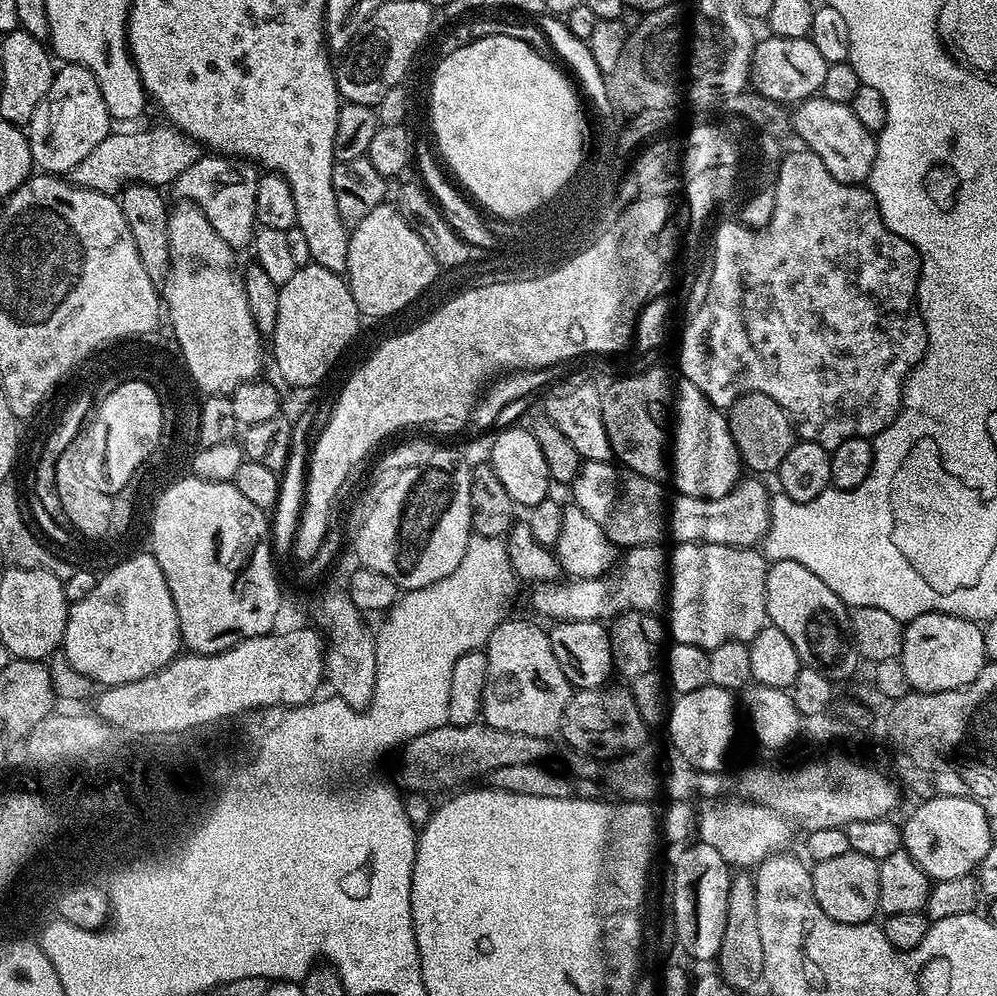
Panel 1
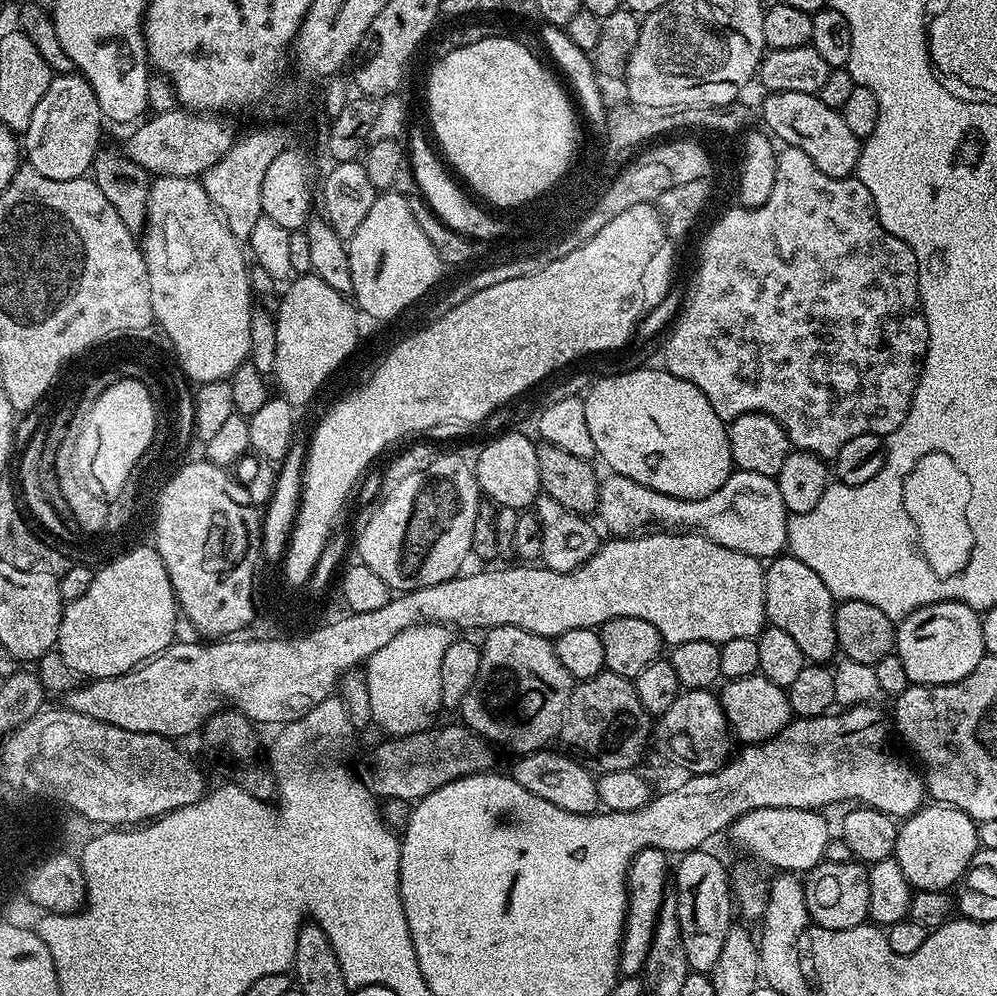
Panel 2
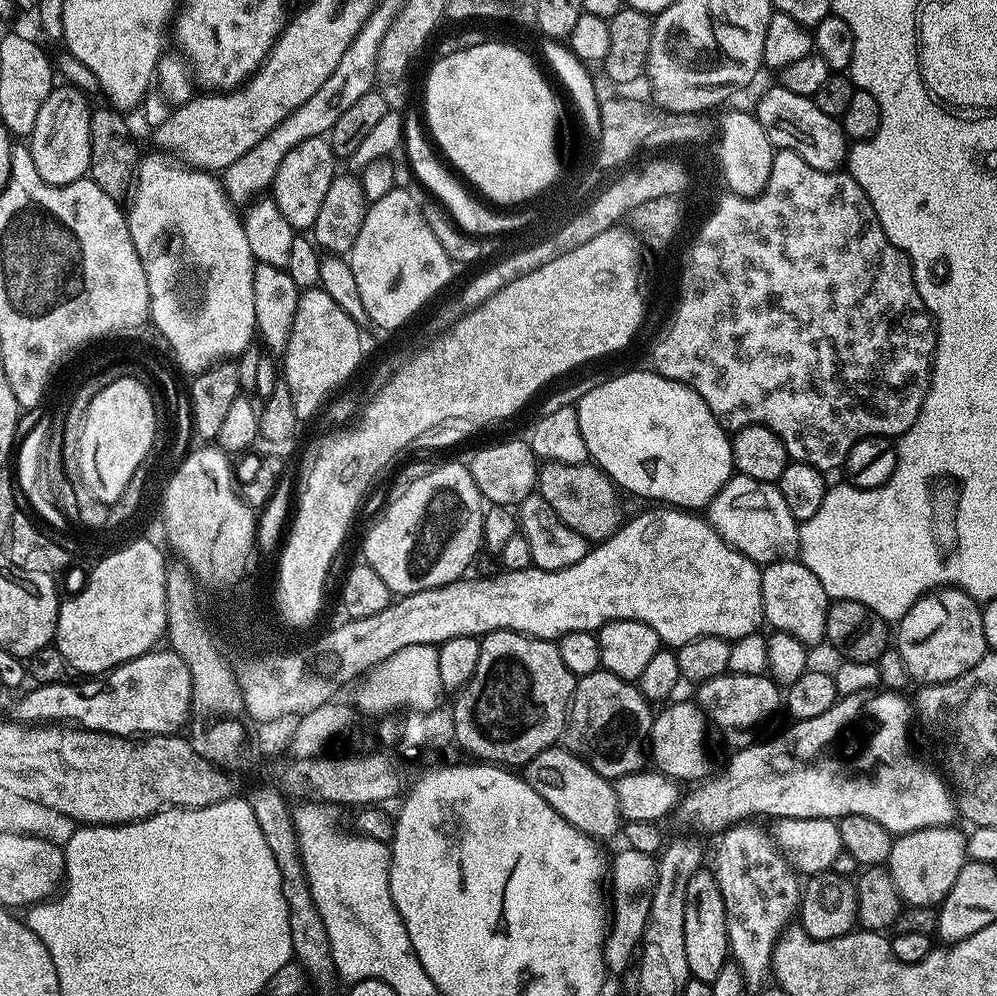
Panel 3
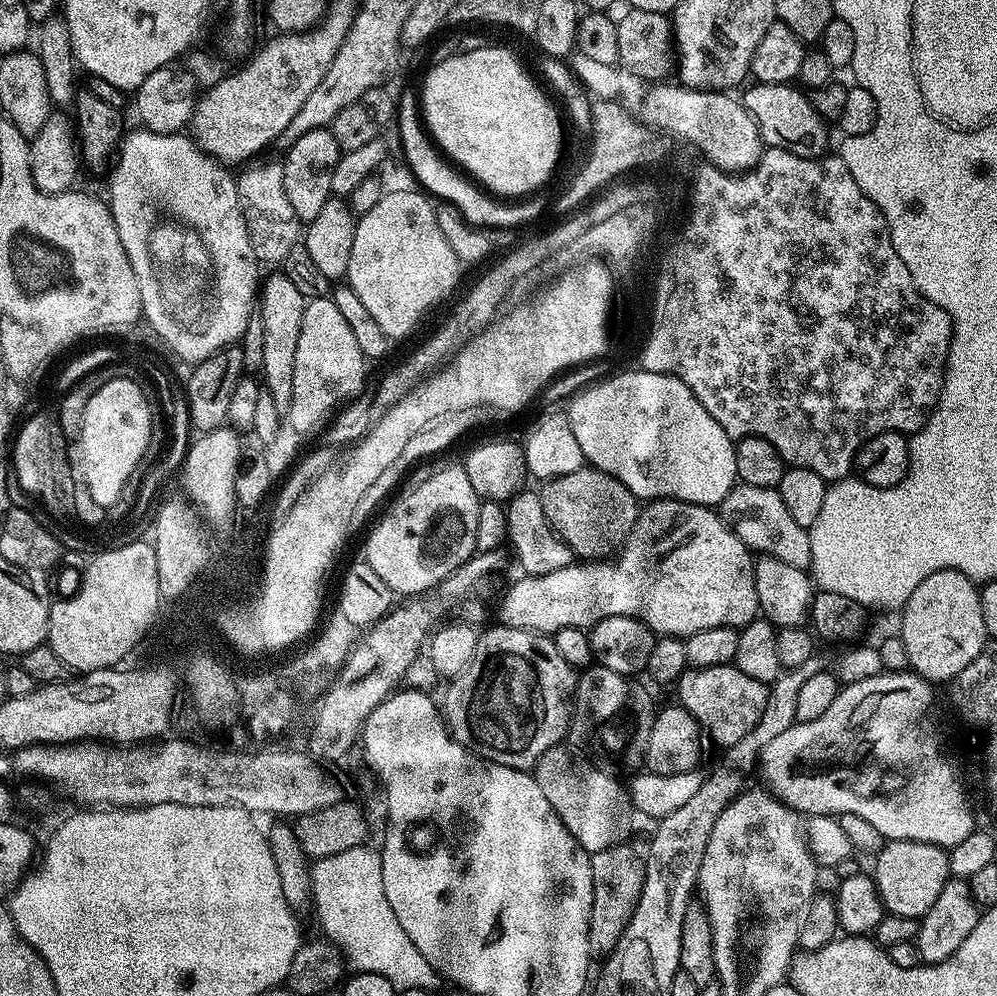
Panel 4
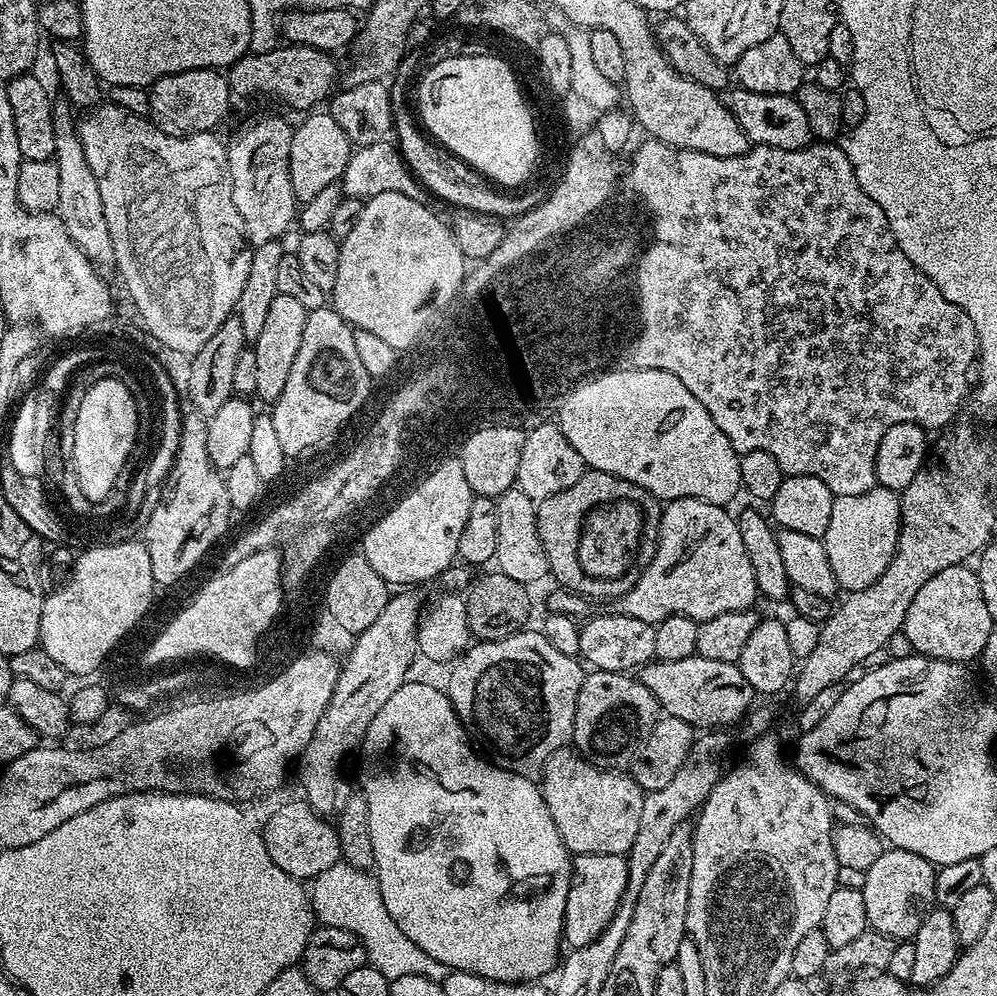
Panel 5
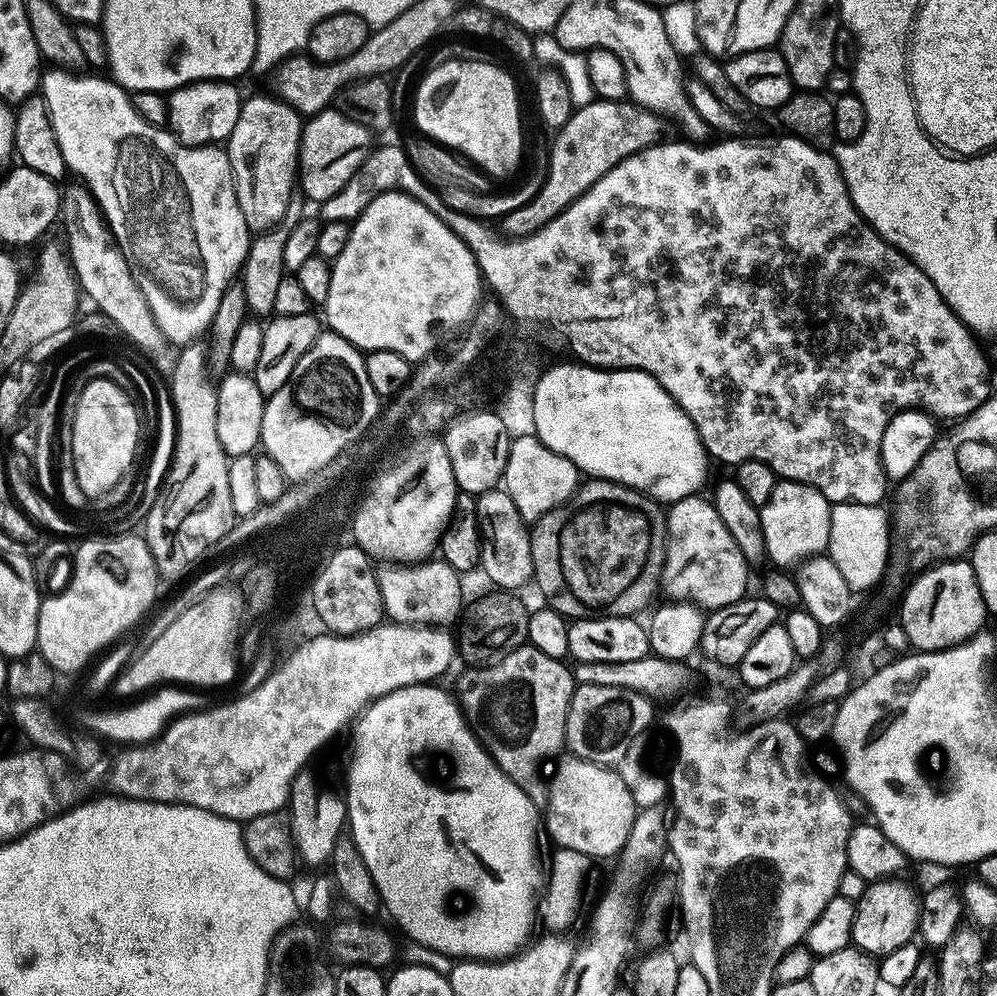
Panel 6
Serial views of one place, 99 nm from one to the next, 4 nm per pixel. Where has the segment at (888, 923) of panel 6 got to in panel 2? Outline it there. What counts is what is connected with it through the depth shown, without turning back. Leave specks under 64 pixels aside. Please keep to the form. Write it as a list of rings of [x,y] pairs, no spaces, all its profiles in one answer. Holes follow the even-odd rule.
[[[932,802],[899,825],[894,858],[902,866],[902,874],[906,874],[913,889],[942,892],[951,889],[951,884],[955,885],[963,877],[979,848],[977,821],[960,808]]]

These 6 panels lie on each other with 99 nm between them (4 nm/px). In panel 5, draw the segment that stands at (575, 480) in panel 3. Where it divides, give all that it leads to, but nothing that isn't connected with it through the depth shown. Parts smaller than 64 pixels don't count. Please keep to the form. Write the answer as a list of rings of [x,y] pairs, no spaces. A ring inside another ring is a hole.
[[[587,469],[574,486],[537,501],[538,538],[542,543],[543,552],[546,554],[551,579],[564,590],[568,590],[568,580],[576,580],[576,576],[560,576],[560,572],[568,572],[568,568],[572,568],[572,572],[577,572],[578,542],[580,541],[584,519],[588,513],[605,504],[618,501],[634,502],[643,499],[648,501],[651,496],[645,488],[636,483],[606,471]]]

